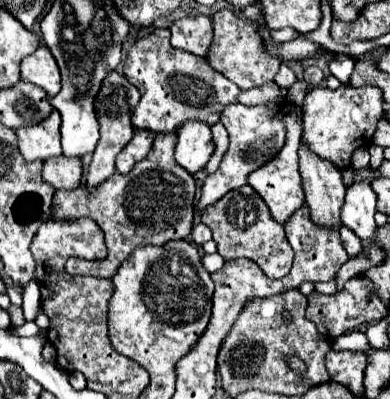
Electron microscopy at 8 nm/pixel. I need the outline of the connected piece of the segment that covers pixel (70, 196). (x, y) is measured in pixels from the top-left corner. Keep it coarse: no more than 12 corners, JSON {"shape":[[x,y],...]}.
{"shape":[[177,131],[99,189],[55,191],[51,217],[91,217],[107,257],[69,275],[111,279],[143,245],[189,239],[195,179]]}

